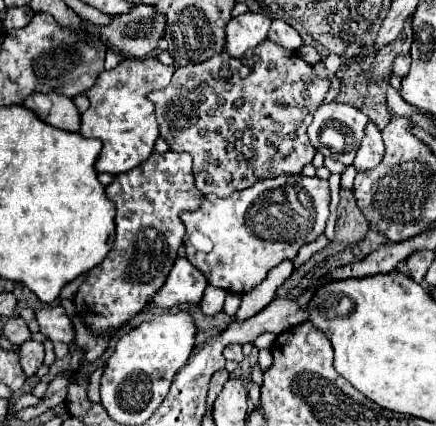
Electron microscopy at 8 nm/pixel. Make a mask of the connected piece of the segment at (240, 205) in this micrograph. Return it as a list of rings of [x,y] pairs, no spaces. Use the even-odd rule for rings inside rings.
[[[279,175],[275,179],[263,179],[243,191],[221,199],[205,195],[199,209],[183,211],[181,221],[187,229],[187,259],[199,267],[207,277],[207,283],[229,293],[245,295],[255,289],[281,261],[293,261],[297,251],[315,241],[323,231],[329,217],[329,183],[317,177],[305,175]],[[201,231],[211,239],[213,249],[209,253],[195,251],[189,243],[189,235]]]

